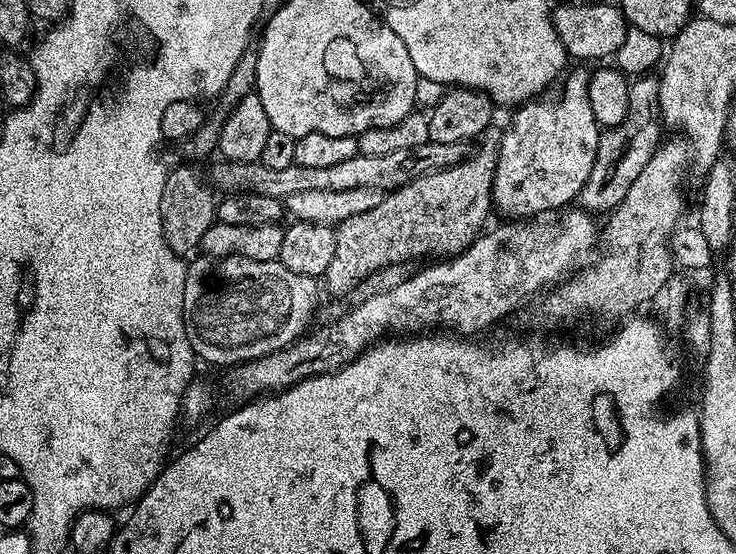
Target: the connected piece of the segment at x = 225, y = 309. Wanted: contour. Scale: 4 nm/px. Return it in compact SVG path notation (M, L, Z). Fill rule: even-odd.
M222 256L199 258L188 264L184 287L184 325L193 353L208 364L235 366L245 360L257 360L274 350L294 344L313 323L312 311L316 308L317 281L310 276L286 270L279 259L258 262L254 258Z

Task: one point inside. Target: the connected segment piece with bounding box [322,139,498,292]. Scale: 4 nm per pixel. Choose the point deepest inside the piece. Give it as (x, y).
(444, 211)

